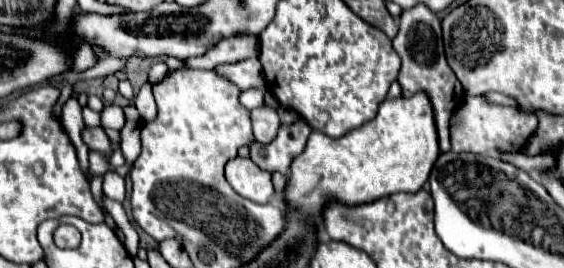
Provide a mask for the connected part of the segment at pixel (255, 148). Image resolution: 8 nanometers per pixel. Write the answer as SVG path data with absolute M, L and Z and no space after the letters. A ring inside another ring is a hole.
M302 118L294 120L292 124L282 124L276 138L268 142L268 146L260 142L248 144L250 148L250 158L264 170L280 170L284 176L288 174L288 166L292 158L300 152L304 152L306 142L312 134L312 126L304 122ZM296 150L296 154L294 154Z

